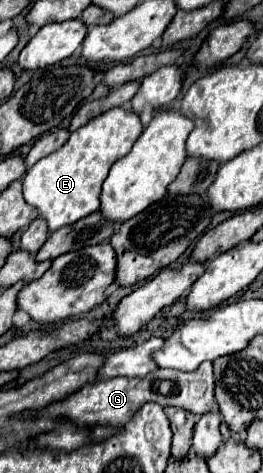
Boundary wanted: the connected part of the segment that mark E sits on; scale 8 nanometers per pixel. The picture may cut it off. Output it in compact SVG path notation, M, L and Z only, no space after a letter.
M114 107L90 119L84 127L76 129L58 151L46 155L32 169L26 171L22 179L24 199L46 219L50 233L98 211L100 187L110 167L132 149L140 133L142 123L138 115L130 109L126 111L124 107Z

